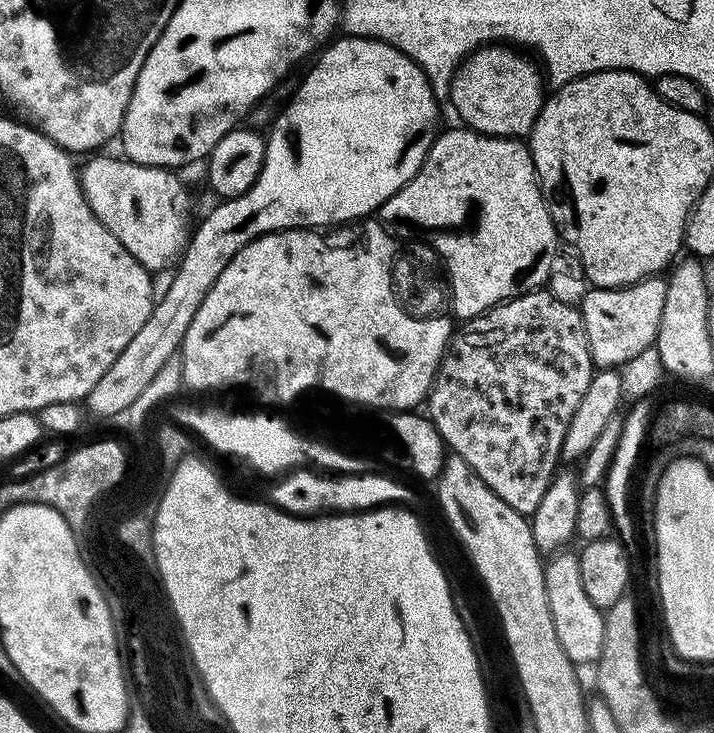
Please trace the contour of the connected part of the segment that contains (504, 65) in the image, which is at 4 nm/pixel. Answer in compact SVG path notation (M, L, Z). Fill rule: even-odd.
M489 44L481 46L477 52L471 52L464 63L452 75L452 85L447 99L452 100L452 108L460 115L459 123L470 127L484 136L510 136L524 138L529 135L542 110L546 99L546 80L535 59L527 60L523 51L512 46Z

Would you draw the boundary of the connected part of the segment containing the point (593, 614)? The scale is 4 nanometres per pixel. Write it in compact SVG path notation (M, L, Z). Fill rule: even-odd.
M561 550L551 557L544 565L544 581L546 582L546 598L550 602L550 618L554 618L554 634L558 634L558 642L562 642L562 650L566 658L572 660L573 665L595 665L602 654L604 645L604 617L605 613L590 597L586 595L586 589L582 587L582 570L580 569L580 557L575 551Z

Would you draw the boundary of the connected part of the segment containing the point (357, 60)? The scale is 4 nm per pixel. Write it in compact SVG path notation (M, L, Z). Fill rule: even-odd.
M345 35L343 39L333 39L315 57L316 65L305 74L292 101L279 109L270 125L272 133L266 136L266 158L254 186L233 200L221 199L220 205L197 228L195 225L171 273L170 286L166 286L166 294L153 303L146 326L130 338L126 350L114 358L114 366L110 366L110 370L98 378L98 386L90 390L86 398L89 413L121 417L127 413L166 360L179 353L186 330L190 330L190 322L194 322L194 314L198 314L198 306L202 306L202 298L210 294L210 286L214 286L214 282L218 282L218 274L226 270L231 253L242 250L242 246L265 236L267 232L284 232L287 228L325 230L331 224L360 220L371 212L373 215L395 189L414 178L425 151L438 132L434 128L438 97L432 93L423 70L402 54L402 50L384 40L371 40L368 36Z

